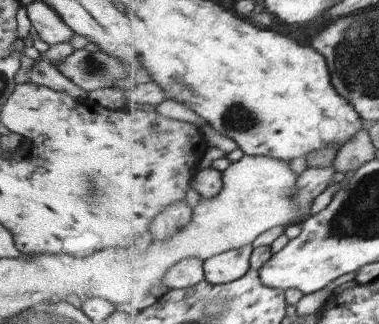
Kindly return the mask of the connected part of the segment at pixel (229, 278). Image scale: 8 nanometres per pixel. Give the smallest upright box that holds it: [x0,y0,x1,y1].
[205,245,254,284]

